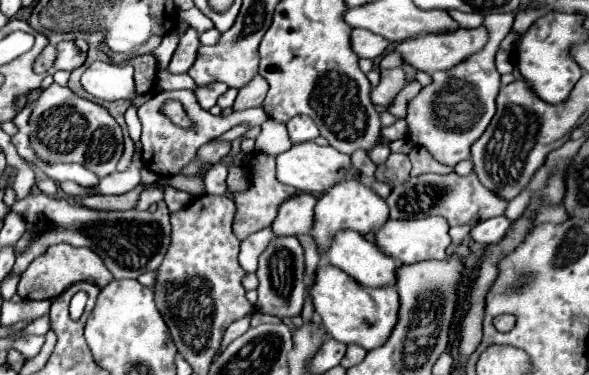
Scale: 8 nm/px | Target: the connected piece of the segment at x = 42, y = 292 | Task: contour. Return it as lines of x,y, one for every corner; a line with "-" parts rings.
56,244
50,246
44,256
38,256
24,272
24,276
18,282
18,296
22,300
54,300
58,298
68,286
86,280
94,282
98,288
104,288
108,282
112,282
112,274
108,272
103,260
92,250
86,248
74,248
70,244

